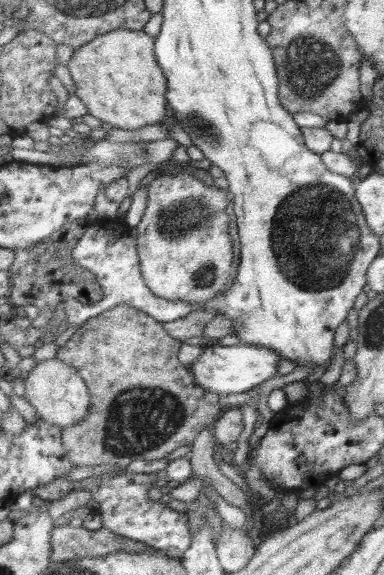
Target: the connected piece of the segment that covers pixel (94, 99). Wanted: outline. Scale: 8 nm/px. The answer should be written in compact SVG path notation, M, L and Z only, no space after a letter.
M118 29L108 32L82 49L76 50L69 63L71 76L77 86L77 94L87 103L89 113L114 128L134 131L147 125L160 125L172 119L169 107L169 79L157 57L157 38L143 31Z

